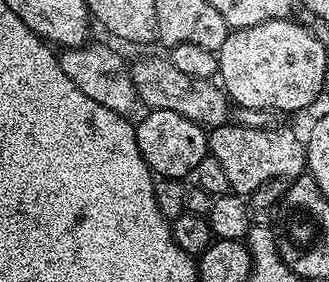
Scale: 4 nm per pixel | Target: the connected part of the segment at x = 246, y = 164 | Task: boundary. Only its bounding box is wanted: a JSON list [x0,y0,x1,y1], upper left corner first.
[209,124,306,197]

